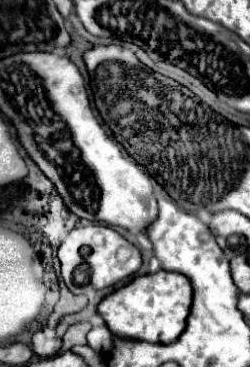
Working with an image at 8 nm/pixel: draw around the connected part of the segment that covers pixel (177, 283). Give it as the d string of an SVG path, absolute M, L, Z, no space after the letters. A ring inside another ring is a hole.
M158 271L132 279L126 287L110 293L100 305L98 313L106 321L112 335L130 341L148 343L174 343L186 329L186 317L192 303L192 285L180 273Z

